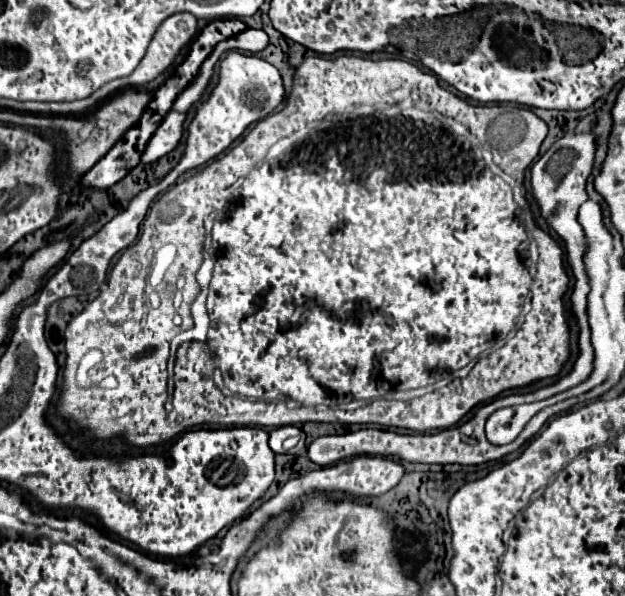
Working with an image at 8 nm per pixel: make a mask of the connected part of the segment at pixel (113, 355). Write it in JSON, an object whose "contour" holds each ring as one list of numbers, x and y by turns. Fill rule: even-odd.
{"contour":[[320,55,308,57,294,73,292,93,282,111,270,113,268,117,258,121,250,129,250,133,246,137,242,137,242,141,236,147,227,150,222,157,216,157,194,176,172,185,166,193,162,193,152,203,148,215,142,221,142,235,138,237,136,245,130,245,120,255,120,261,112,267,108,283,106,283,108,287,104,287,104,291,92,303,88,303,86,309,82,313,78,313,66,327,68,359,66,359,66,369,64,369,64,393,60,397,58,413,68,417,70,421,74,421,78,425,78,429,88,431,90,439,108,439,114,435,122,435,128,443,138,445,138,447,160,444,162,441,160,435,162,435,162,429,166,423,164,397,166,397,166,379,168,379,166,365,168,365,168,357,170,357,170,341,180,331,194,327,190,308,194,297,200,291,198,283,194,283,194,281,196,281,196,273,206,257,214,259,214,277,210,281,210,293,206,299,210,325,212,325,210,327,210,347,208,347,208,343,193,341,182,344,177,350,176,369,174,369,173,376,172,411,168,413,168,421,172,421,172,425,178,425,178,429,180,429,178,433,186,431,194,425,204,425,204,423,224,427,240,427,240,425,284,427,284,425,296,425,296,423,306,423,306,421,378,423,384,427,400,427,400,429,412,429,412,431,422,433,428,429,446,429,446,427,456,425,474,405,490,401,492,397,500,395,506,389,524,387,524,385,530,385,532,381,554,377,568,359,568,341,570,341,570,333,568,333,566,317,564,317,564,303,562,303,562,295,566,293,566,283,568,283,568,275,564,273,564,265,562,265,562,249,547,232,534,229,533,236,538,243,540,259,536,263,534,299,532,299,531,309,532,295,526,299,530,283,532,283,530,271,526,267,530,241,528,241,528,233,526,233,524,225,516,221,516,211,520,207,523,210,527,209,525,206,529,206,524,187,524,171,538,155,546,133,548,133,546,123,532,109,520,109,518,105,514,107,514,104,507,103,472,105,472,103,460,99,458,95,442,89,435,75,420,71,414,63,410,63,406,59,388,59,388,57,372,57,372,55,362,55,362,57,360,55,340,55,336,59,324,59],[378,163,398,163,398,177,394,173,390,173,384,165,378,165],[126,321,134,323,134,329,128,329,128,331,134,331,134,337,132,337,134,347,120,345,120,337,124,331,122,325,126,325],[492,341,494,341,492,348,485,354,498,346,504,345,504,347,500,347,498,351,492,351,486,357,480,357,478,363,472,361,478,353,488,349],[468,361,471,362,463,369,452,373,454,377,462,379,448,383,444,389,426,393,426,395,410,399,410,401,395,401,396,385,402,389,424,387,424,385,430,385,432,381,436,381,438,373,450,373],[216,367,220,367,220,371,222,371,227,392,222,393,218,389,218,385,212,381,212,373]]}

